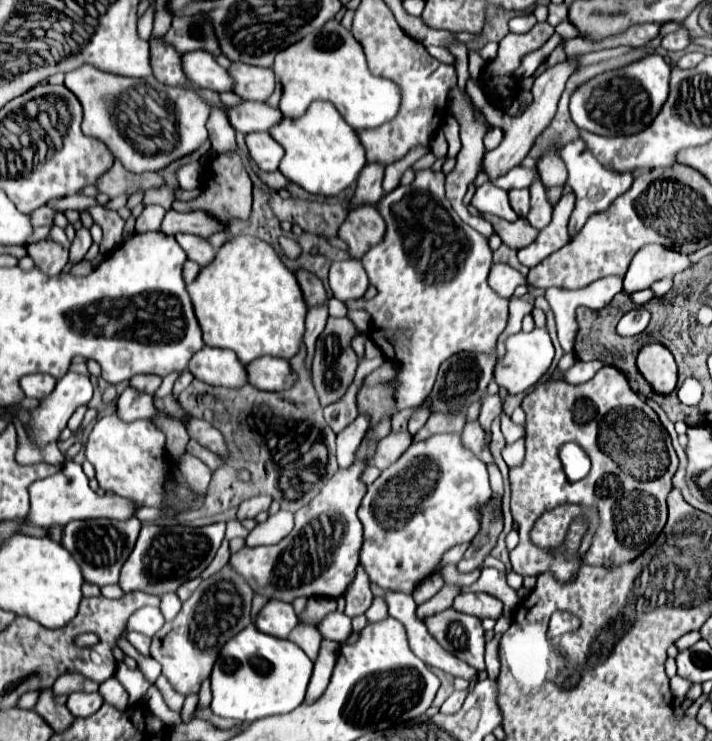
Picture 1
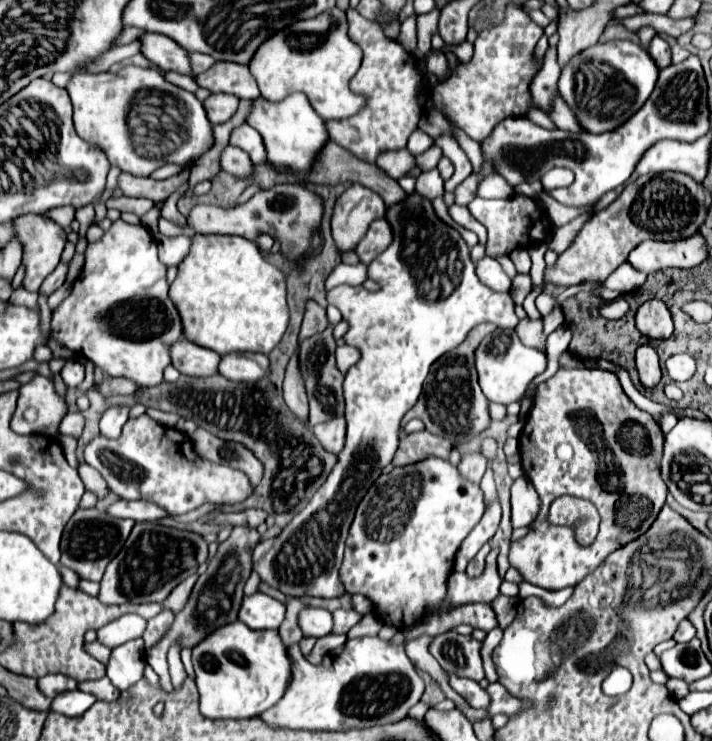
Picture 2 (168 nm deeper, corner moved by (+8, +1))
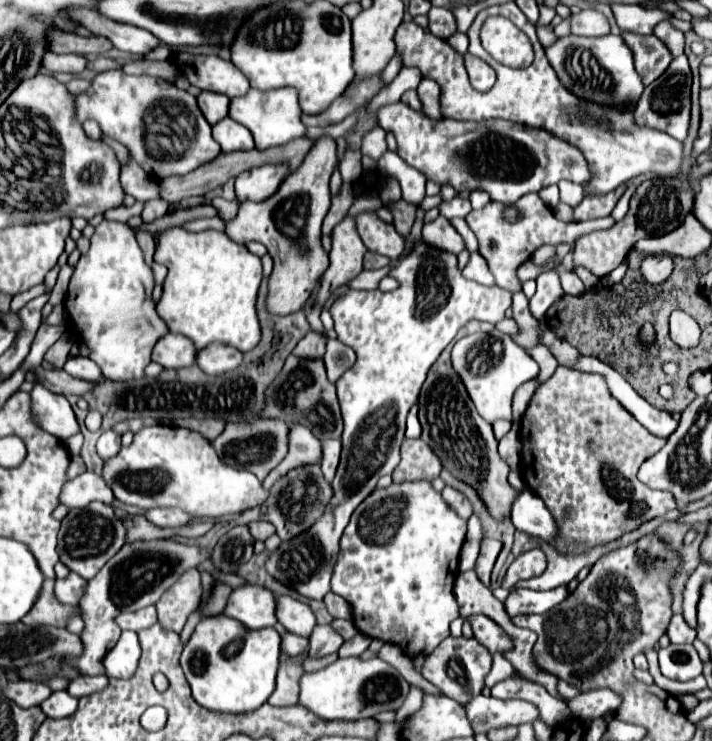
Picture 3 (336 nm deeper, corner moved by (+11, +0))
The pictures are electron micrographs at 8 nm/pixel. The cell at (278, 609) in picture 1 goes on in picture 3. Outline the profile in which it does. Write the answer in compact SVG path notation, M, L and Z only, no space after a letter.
M244 585L232 591L224 615L242 621L248 629L274 627L276 595L260 585Z

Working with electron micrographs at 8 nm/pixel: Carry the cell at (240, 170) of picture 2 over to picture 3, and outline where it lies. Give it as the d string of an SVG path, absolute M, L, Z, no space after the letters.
M264 165L256 169L242 171L236 177L238 201L264 201L268 199L286 177L288 169L284 165Z

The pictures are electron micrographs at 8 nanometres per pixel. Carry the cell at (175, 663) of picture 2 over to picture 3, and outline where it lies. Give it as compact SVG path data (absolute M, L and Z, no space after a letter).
M190 569L156 603L158 621L162 623L164 629L180 633L188 615L198 609L200 599L202 599L200 573L198 573L198 569Z

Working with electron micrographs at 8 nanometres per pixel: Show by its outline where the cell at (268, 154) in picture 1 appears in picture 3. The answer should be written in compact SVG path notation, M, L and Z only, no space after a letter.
M230 117L212 125L212 135L220 143L222 151L250 151L254 147L252 133Z

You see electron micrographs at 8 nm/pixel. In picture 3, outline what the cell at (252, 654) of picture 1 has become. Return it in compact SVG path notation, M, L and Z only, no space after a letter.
M226 615L204 617L186 643L180 665L198 705L214 713L252 713L268 701L276 687L280 635L276 629L248 631Z

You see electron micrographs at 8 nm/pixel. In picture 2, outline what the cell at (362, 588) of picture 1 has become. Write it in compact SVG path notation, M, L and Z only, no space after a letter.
M335 610L333 612L333 632L331 634L347 634L351 626L355 626L361 616L353 610Z

